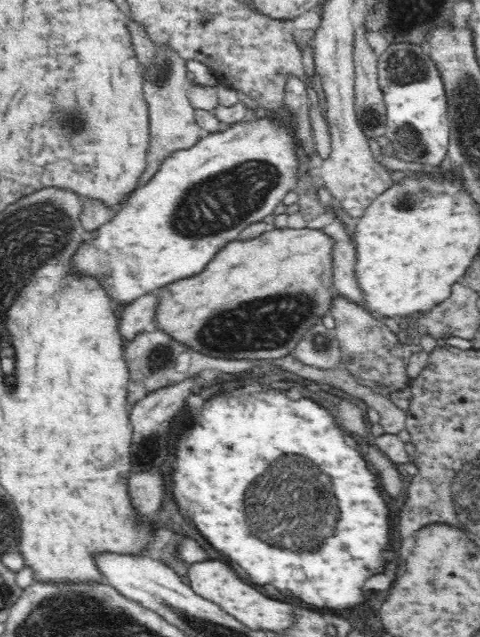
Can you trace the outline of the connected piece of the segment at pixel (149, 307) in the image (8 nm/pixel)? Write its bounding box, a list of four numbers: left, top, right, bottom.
[117,292,159,344]

